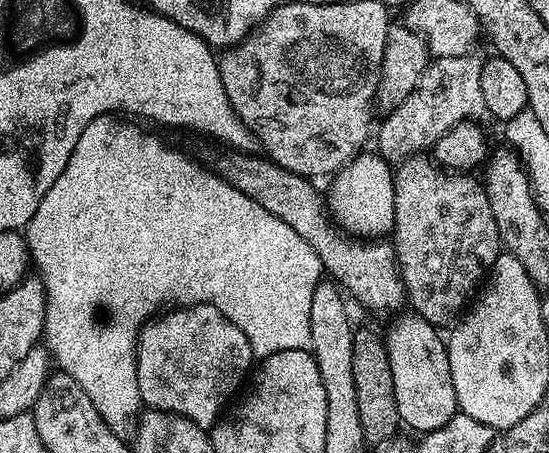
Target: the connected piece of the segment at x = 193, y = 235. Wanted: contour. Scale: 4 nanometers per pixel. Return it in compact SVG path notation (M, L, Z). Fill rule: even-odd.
M113 113L101 114L99 118L92 120L92 124L88 124L88 128L84 128L84 132L80 132L80 140L76 140L76 148L72 148L72 156L68 156L68 164L64 164L64 172L60 172L60 176L56 176L56 184L52 184L52 188L44 192L44 200L40 200L40 208L36 208L32 220L24 227L24 237L31 263L42 269L40 277L46 289L46 319L42 329L46 348L50 351L57 369L61 373L70 374L72 380L76 380L76 384L84 388L88 400L92 400L92 405L96 408L96 412L100 412L104 424L108 424L108 428L112 428L114 434L126 436L135 429L136 419L143 409L136 376L138 333L159 311L163 308L195 306L206 302L209 306L217 308L224 316L228 316L228 320L232 320L232 324L236 324L236 328L240 328L240 332L248 336L248 344L255 359L258 360L285 350L305 350L310 346L309 308L312 307L312 296L318 283L323 281L324 271L316 252L312 252L310 245L296 232L292 232L292 228L288 228L284 220L260 208L256 200L244 196L244 192L225 182L211 167L209 170L208 167L201 166L189 153L177 149L174 158L178 158L178 162L186 162L186 170L182 170L178 178L174 178L174 162L170 162L170 158L158 158L158 162L154 162L154 206L146 206L146 198L138 198L138 202L142 202L138 210L122 210L122 318L110 318L110 186L138 186L138 158L154 158L154 139L158 137L157 133L145 133L140 127L133 126L133 124L138 125L133 121L121 122L118 118L121 117ZM254 266L270 266L270 290L254 290Z

